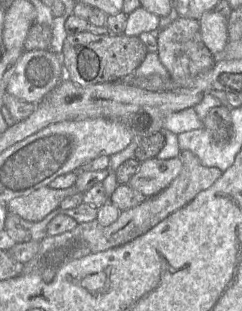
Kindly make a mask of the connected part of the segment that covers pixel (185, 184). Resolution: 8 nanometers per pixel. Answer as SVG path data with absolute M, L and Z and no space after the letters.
M189 150L181 151L182 169L179 175L157 195L146 197L139 205L121 211L117 220L108 226L100 225L97 220L78 223L72 230L55 236L46 236L39 242L35 256L23 264L21 274L36 274L45 282L50 282L60 268L69 262L89 254L105 251L124 245L146 233L162 220L190 203L200 192L211 187L223 174L216 167L206 167Z

